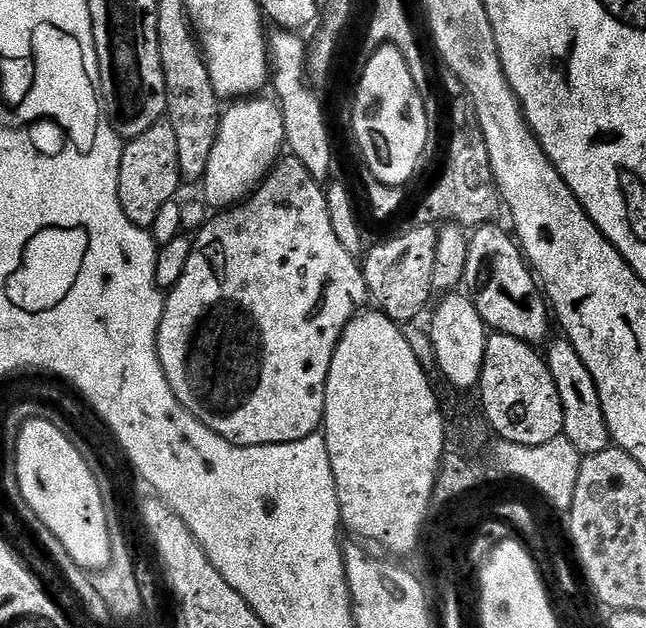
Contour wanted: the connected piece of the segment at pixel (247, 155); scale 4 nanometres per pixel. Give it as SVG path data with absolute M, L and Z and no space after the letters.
M244 98L223 109L218 138L210 154L206 174L202 177L204 200L210 207L216 208L212 210L227 210L247 200L264 183L264 177L276 167L285 151L284 115L280 113L279 107L271 99L270 101L260 99L264 98Z

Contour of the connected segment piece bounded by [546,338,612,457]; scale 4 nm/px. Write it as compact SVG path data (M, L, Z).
M563 338L554 340L547 345L549 348L548 352L546 351L546 359L550 374L558 386L558 398L562 398L562 418L564 419L562 434L580 452L581 457L602 454L602 450L606 450L612 444L612 435L606 426L606 418L602 414L598 386L594 386L594 378L590 378L590 370L586 370L586 362L578 358L578 350L574 350L571 342Z

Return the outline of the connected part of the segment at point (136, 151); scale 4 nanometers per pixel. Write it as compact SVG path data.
M161 122L150 126L146 134L138 134L138 138L124 144L124 153L118 174L118 194L122 202L122 210L126 210L126 218L134 222L134 226L151 229L152 223L166 202L176 200L182 177L178 166L178 142L174 139L171 124Z

